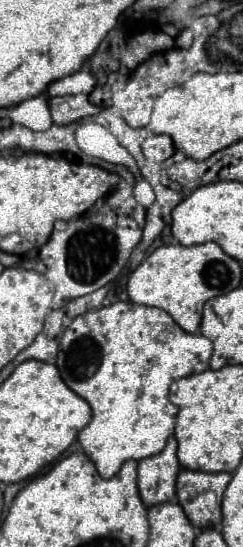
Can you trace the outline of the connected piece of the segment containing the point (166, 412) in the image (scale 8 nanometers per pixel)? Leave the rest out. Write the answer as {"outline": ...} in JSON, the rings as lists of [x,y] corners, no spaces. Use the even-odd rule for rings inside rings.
{"outline":[[[115,302],[77,316],[71,326],[65,328],[59,342],[55,366],[61,378],[75,394],[87,400],[93,410],[91,422],[79,432],[79,442],[101,478],[113,478],[129,458],[141,460],[165,448],[167,438],[175,430],[175,416],[179,410],[169,402],[169,386],[183,376],[207,370],[213,354],[213,342],[207,336],[199,332],[189,334],[179,328],[165,310],[135,302]]]}

